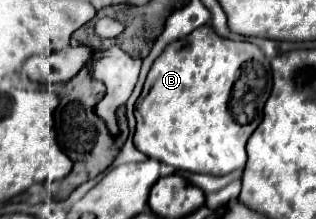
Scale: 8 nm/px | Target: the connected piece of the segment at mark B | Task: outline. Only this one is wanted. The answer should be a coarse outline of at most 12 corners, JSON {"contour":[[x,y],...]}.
{"contour":[[169,44],[135,148],[177,170],[245,168],[271,92],[255,44]]}

